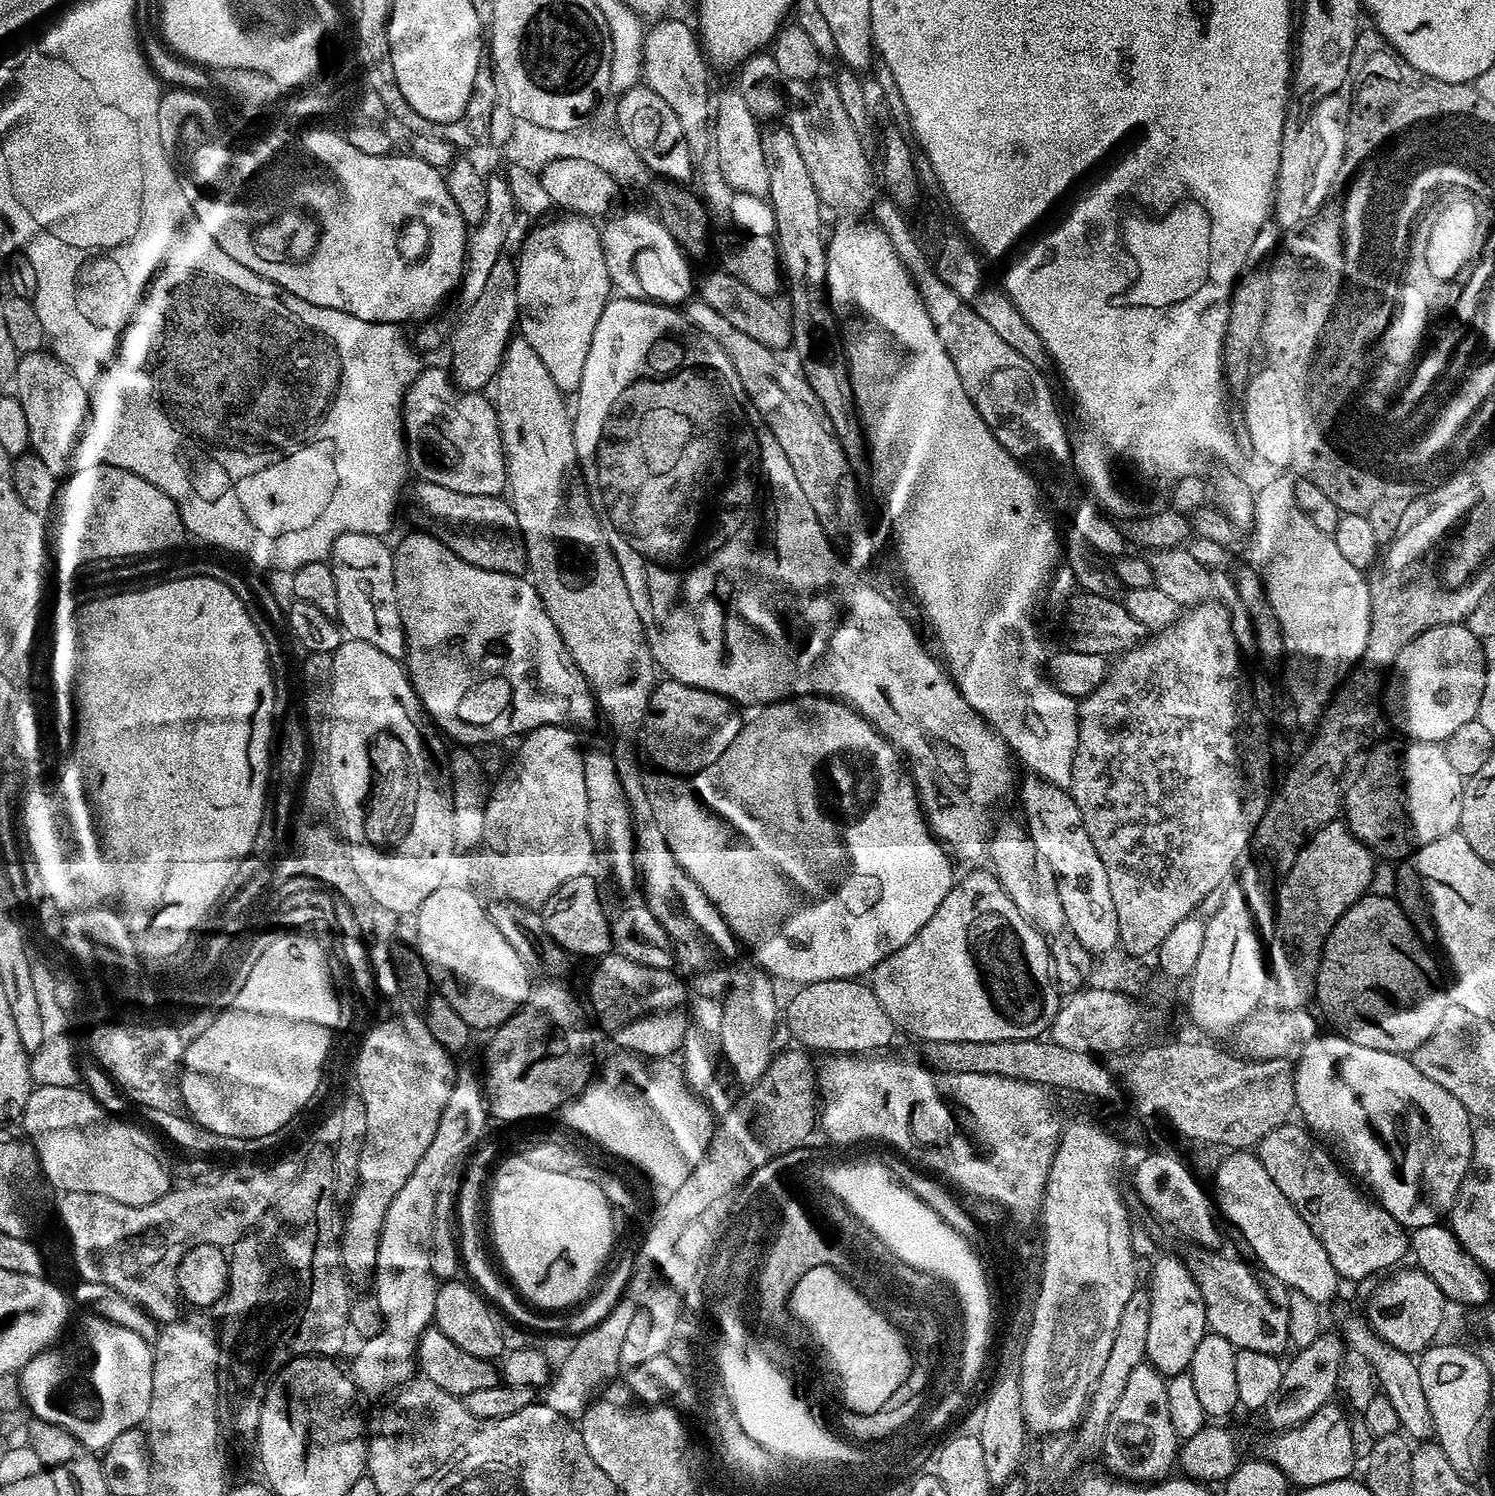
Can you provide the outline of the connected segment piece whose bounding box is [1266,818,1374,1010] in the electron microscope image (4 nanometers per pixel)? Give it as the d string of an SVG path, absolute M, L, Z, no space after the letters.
M1337 818L1328 824L1323 824L1318 831L1308 837L1299 854L1294 858L1294 866L1283 873L1284 881L1280 884L1280 892L1274 896L1274 911L1276 922L1272 925L1272 934L1266 944L1266 959L1268 961L1268 982L1270 985L1270 1000L1277 1009L1295 1010L1303 1008L1316 995L1316 975L1320 969L1320 955L1324 953L1324 944L1332 928L1346 914L1350 906L1354 906L1361 896L1372 887L1374 871L1374 853L1369 850L1349 830L1343 819Z

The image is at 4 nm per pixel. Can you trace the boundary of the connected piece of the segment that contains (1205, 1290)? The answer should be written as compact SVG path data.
M1204 1260L1187 1261L1192 1281L1202 1294L1202 1302L1206 1306L1207 1331L1226 1338L1238 1350L1258 1350L1262 1354L1279 1357L1284 1347L1288 1348L1290 1334L1290 1289L1278 1278L1269 1274L1260 1276L1252 1272L1252 1268L1244 1260L1220 1260L1217 1264L1207 1264Z

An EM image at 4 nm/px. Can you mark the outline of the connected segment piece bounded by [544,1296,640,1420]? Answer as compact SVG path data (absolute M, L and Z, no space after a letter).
M621 1297L600 1323L587 1332L581 1333L575 1339L576 1344L561 1362L557 1374L555 1371L551 1382L547 1385L544 1392L545 1404L568 1419L579 1419L591 1403L590 1396L594 1389L604 1383L616 1370L619 1371L620 1350L622 1350L631 1321L639 1310L640 1304L636 1299Z

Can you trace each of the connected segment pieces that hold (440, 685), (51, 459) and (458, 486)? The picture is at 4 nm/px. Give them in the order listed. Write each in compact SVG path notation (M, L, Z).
M412 530L412 533L394 548L394 582L396 583L396 597L400 607L400 617L404 627L404 647L406 649L406 671L408 679L412 682L412 689L418 694L418 698L424 704L424 710L428 713L433 724L449 741L457 740L457 745L472 746L468 744L484 744L492 746L497 742L504 742L507 736L523 737L533 732L538 726L547 724L563 724L565 726L577 726L576 724L588 724L592 719L597 719L598 709L596 700L592 696L592 687L586 682L582 670L570 658L566 650L566 642L562 642L562 634L550 622L550 614L546 614L546 606L542 606L542 598L531 579L514 573L498 573L494 570L480 569L471 565L454 554L438 538L429 535L427 531Z
M47 350L26 352L17 359L15 384L14 395L22 402L22 410L26 410L26 423L30 426L31 451L35 452L38 458L42 458L42 463L49 468L50 474L54 474L57 478L67 477L77 463L75 462L76 451L79 450L80 444L82 448L82 441L86 436L86 425L90 420L86 390L82 390L78 378L70 374L68 367Z
M425 367L414 378L404 395L402 409L404 439L409 469L416 472L421 481L437 483L450 490L468 495L500 496L508 482L508 471L504 461L504 447L500 437L500 427L496 417L496 408L491 399L480 390L464 390L452 383L451 375L440 368Z

